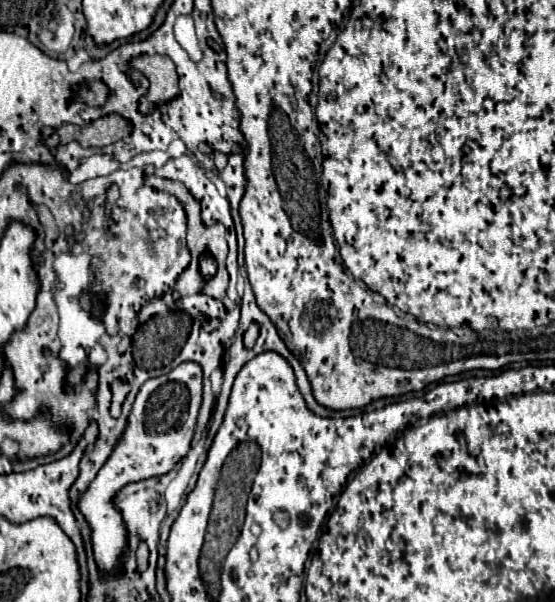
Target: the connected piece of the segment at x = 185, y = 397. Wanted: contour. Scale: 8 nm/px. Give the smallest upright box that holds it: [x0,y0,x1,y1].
[79,362,203,574]

